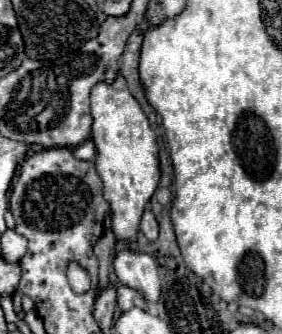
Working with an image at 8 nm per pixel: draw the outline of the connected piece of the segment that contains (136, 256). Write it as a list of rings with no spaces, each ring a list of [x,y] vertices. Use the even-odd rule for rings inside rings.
[[[120,250],[114,258],[114,270],[122,284],[136,288],[148,302],[156,302],[160,296],[158,264],[146,252]]]

